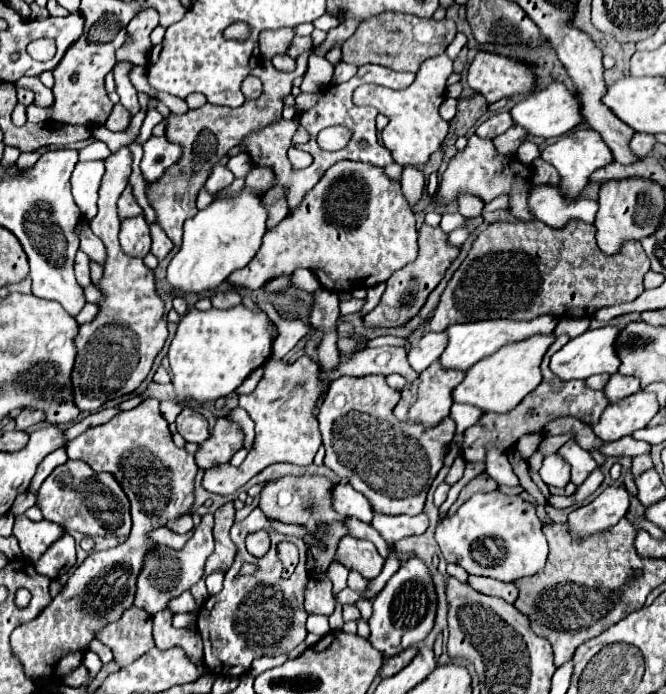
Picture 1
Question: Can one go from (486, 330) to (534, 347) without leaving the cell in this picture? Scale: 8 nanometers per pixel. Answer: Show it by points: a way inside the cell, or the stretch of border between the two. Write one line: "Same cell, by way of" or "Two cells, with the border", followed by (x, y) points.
Two cells, with the border (465, 372), (470, 367), (478, 364), (478, 361), (481, 361), (484, 357), (489, 357), (504, 345), (523, 341), (537, 334), (554, 332)

